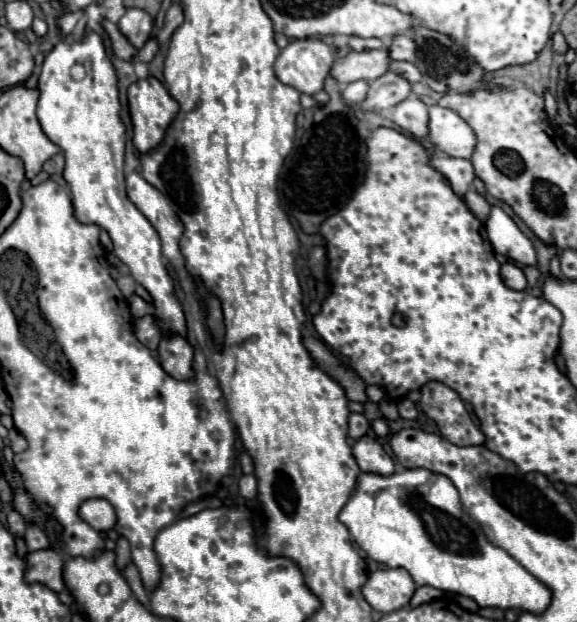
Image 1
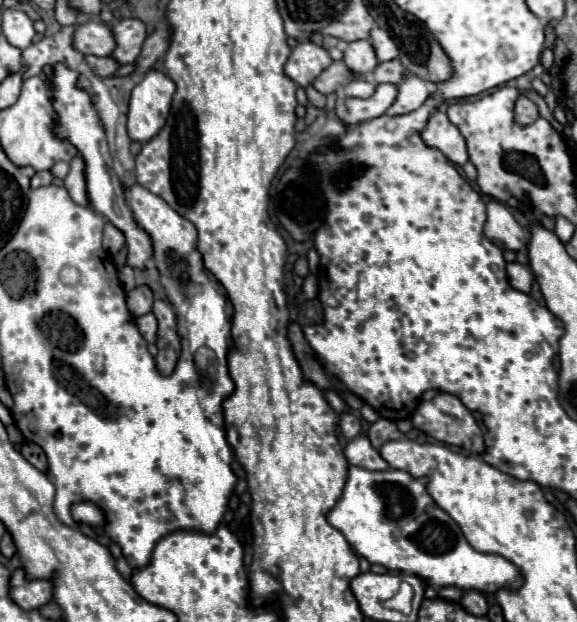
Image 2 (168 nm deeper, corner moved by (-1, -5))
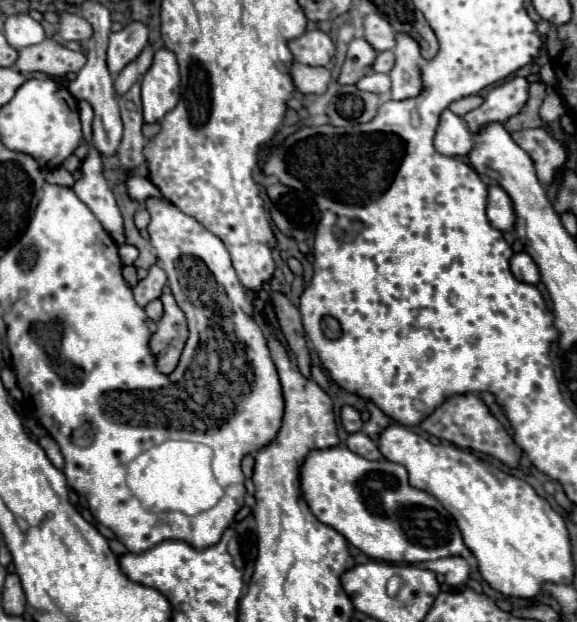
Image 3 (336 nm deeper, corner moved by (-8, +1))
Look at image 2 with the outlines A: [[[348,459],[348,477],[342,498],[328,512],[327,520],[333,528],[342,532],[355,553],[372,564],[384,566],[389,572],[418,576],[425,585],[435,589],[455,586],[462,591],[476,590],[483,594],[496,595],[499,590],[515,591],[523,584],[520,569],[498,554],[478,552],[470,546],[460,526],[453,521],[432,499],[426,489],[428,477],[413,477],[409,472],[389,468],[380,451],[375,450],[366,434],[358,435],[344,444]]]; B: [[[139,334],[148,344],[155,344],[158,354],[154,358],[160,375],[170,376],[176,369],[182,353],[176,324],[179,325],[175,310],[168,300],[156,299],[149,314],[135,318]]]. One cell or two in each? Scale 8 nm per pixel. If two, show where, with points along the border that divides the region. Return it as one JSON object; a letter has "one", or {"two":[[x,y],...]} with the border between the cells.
{"A":{"two":[[349,465],[358,465],[371,470],[389,469]]},"B":{"two":[[151,310],[156,320],[155,343]]}}

